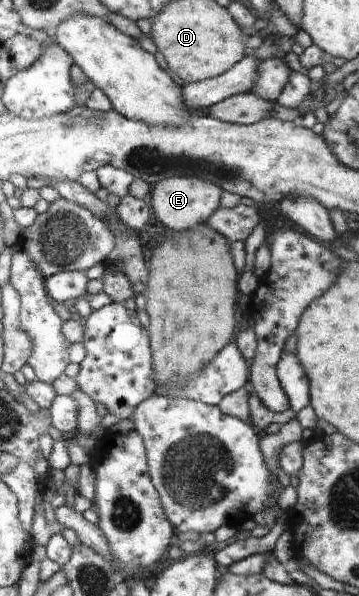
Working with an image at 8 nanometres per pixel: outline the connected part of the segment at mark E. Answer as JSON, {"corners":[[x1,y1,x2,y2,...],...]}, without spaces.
{"corners":[[174,176,163,179,154,185,152,197,150,197,153,220,160,221,164,228,174,232,198,227,198,225,206,223,214,210,220,206,222,192,221,187,198,179,196,176]]}

